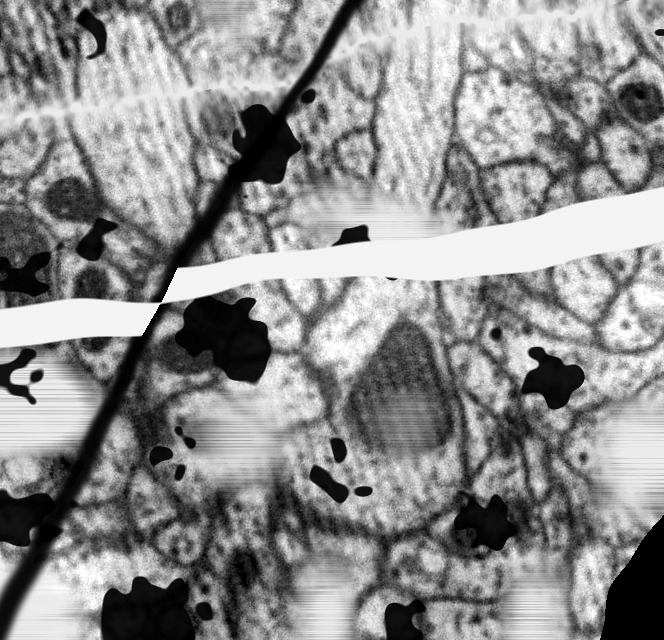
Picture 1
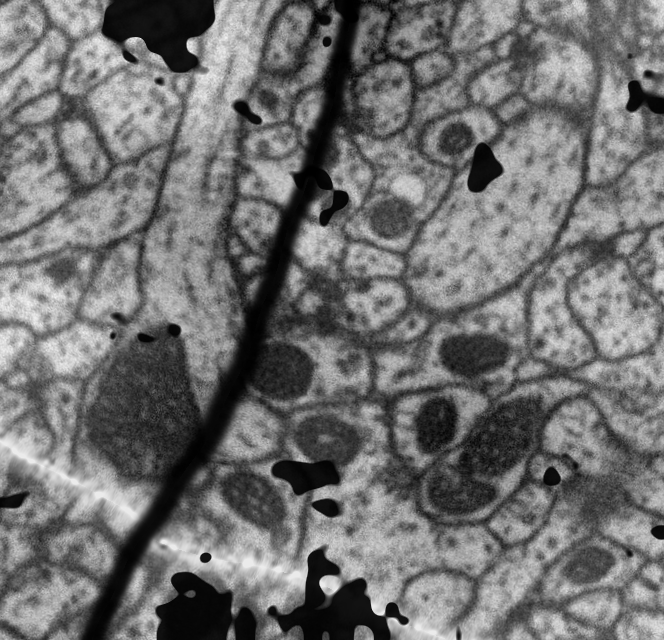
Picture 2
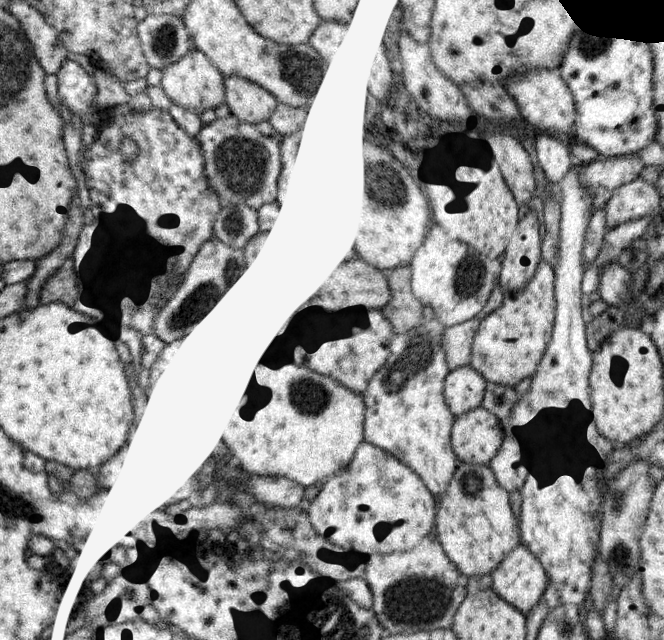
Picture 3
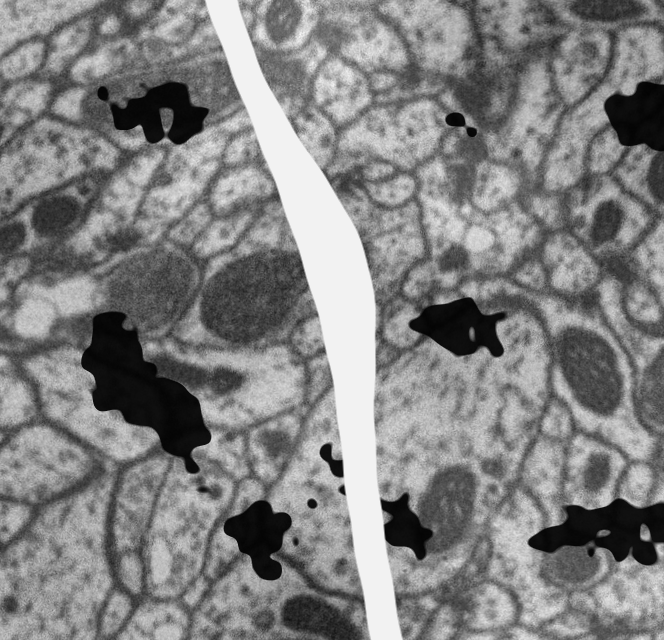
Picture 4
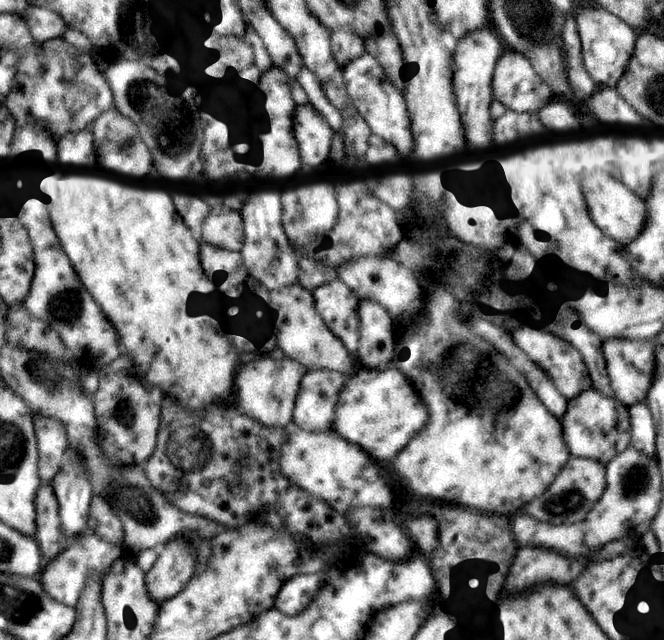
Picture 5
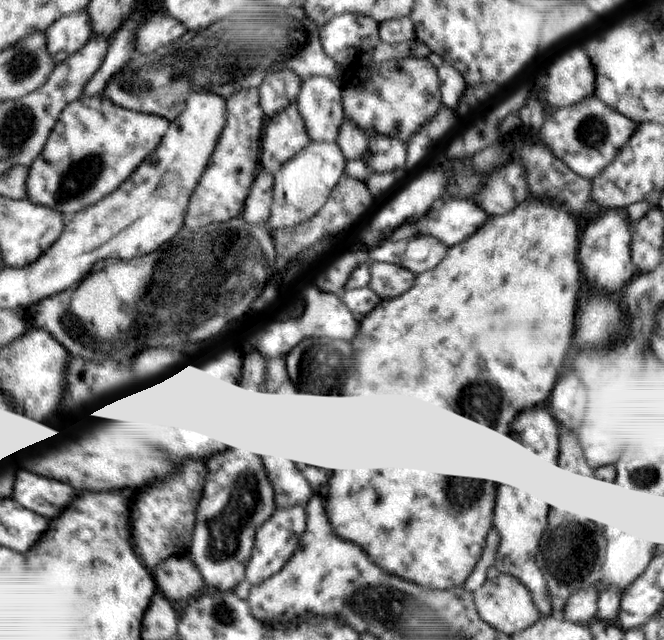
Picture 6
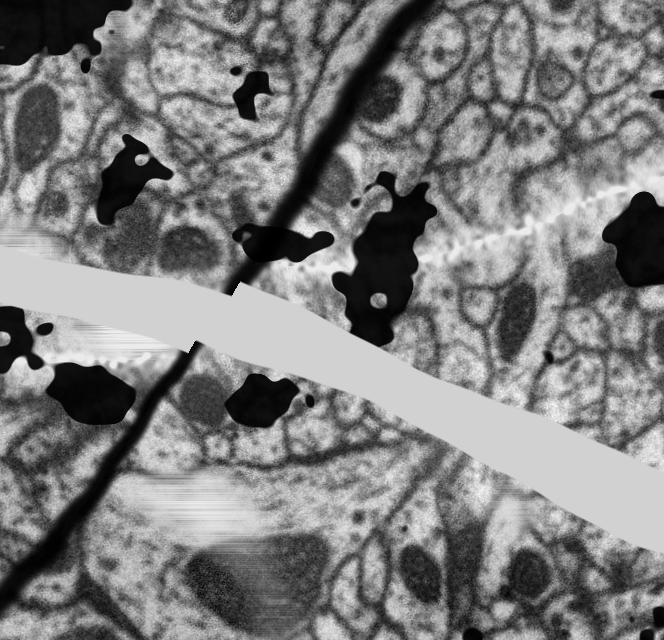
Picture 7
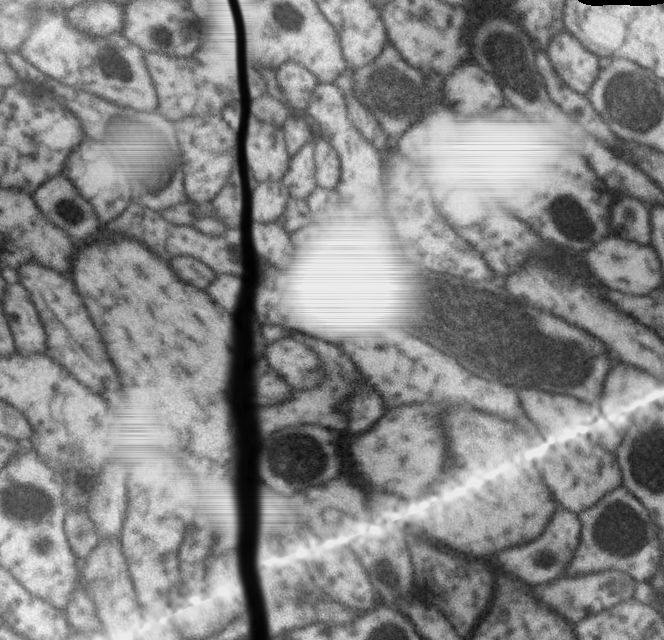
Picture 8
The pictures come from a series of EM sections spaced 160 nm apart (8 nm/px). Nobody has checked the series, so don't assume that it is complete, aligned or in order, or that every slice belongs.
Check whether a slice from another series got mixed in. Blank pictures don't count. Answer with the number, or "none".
3

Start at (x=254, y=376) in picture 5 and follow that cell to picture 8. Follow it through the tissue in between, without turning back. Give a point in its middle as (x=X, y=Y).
(x=323, y=407)

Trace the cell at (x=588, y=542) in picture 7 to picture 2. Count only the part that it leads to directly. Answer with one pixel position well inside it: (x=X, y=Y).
(x=40, y=72)

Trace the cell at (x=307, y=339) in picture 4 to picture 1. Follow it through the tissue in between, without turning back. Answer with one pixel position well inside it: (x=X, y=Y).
(x=288, y=243)

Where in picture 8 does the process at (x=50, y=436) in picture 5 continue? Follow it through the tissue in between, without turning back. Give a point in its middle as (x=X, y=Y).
(x=79, y=531)

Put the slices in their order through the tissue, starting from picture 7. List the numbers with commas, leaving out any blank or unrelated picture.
7, 2, 1, 5, 8, 6, 4

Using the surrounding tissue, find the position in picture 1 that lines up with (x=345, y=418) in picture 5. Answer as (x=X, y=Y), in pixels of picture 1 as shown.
(x=269, y=391)

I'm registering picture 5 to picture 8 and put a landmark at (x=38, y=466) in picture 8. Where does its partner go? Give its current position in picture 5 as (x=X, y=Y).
(x=11, y=406)

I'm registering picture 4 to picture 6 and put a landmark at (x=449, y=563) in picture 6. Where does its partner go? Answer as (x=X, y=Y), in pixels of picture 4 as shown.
(x=433, y=572)

